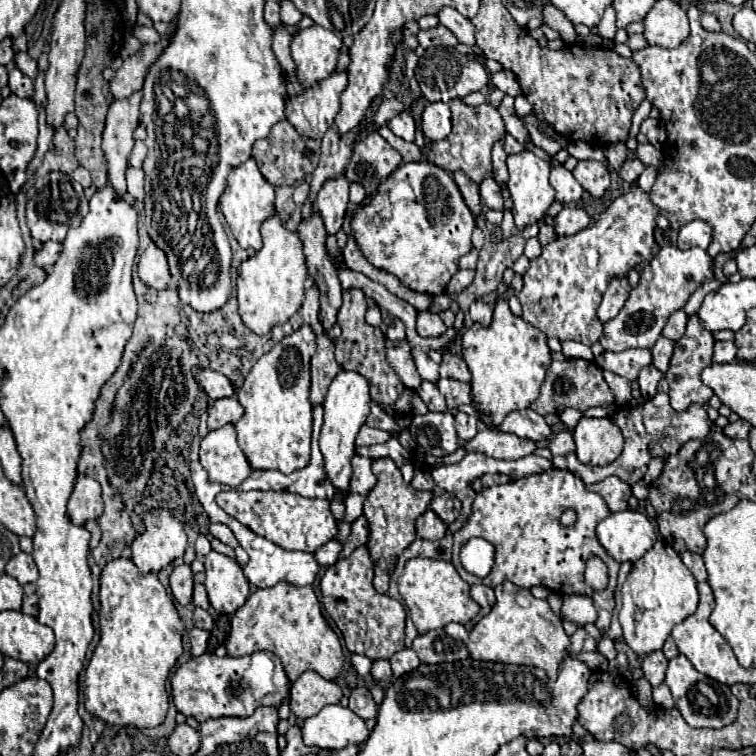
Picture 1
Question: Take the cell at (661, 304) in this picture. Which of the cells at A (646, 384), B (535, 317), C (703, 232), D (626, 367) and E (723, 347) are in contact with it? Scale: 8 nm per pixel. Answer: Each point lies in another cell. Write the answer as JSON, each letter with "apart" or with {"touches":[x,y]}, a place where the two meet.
{"A":"apart","B":{"touches":[602,332]},"C":{"touches":[690,247]},"D":{"touches":[627,348]},"E":"apart"}

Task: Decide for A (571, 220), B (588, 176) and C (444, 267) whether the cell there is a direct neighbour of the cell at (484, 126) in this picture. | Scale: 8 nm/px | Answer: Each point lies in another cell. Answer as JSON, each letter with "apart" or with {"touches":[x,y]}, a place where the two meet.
{"A":"apart","B":"apart","C":{"touches":[442,168]}}

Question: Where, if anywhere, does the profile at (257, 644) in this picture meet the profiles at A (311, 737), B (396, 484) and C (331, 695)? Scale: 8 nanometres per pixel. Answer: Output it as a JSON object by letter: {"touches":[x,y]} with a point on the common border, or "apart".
{"A":"apart","B":"apart","C":{"touches":[314,672]}}

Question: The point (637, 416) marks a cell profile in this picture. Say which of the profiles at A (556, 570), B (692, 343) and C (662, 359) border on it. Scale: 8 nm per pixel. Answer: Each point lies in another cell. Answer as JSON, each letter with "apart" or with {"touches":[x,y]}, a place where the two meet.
{"A":{"touches":[573,473]},"B":{"touches":[688,405]},"C":"apart"}

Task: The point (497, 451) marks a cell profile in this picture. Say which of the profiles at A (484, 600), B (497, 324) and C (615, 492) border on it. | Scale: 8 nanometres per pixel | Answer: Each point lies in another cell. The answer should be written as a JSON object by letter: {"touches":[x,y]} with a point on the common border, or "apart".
{"A":"apart","B":{"touches":[489,427]},"C":"apart"}

